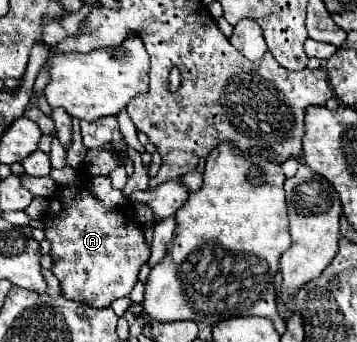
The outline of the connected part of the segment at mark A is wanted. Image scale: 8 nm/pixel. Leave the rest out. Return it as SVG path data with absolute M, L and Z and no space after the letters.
M83 167L79 169L81 181L75 187L57 187L55 195L49 197L49 209L45 221L45 237L51 241L51 257L55 261L53 273L61 281L61 291L67 299L87 303L91 307L109 307L111 301L127 297L137 283L137 273L141 265L149 259L149 247L145 245L143 231L135 225L129 207L105 209L83 183Z

